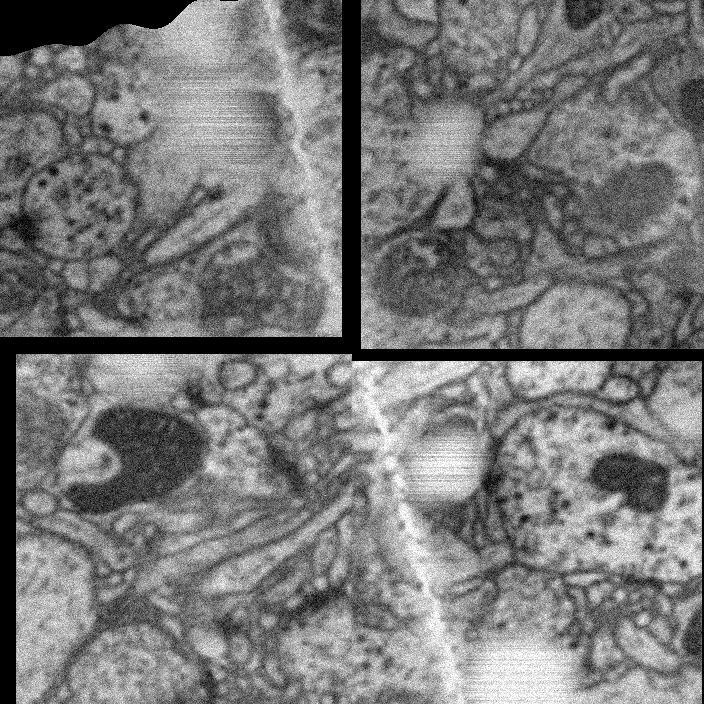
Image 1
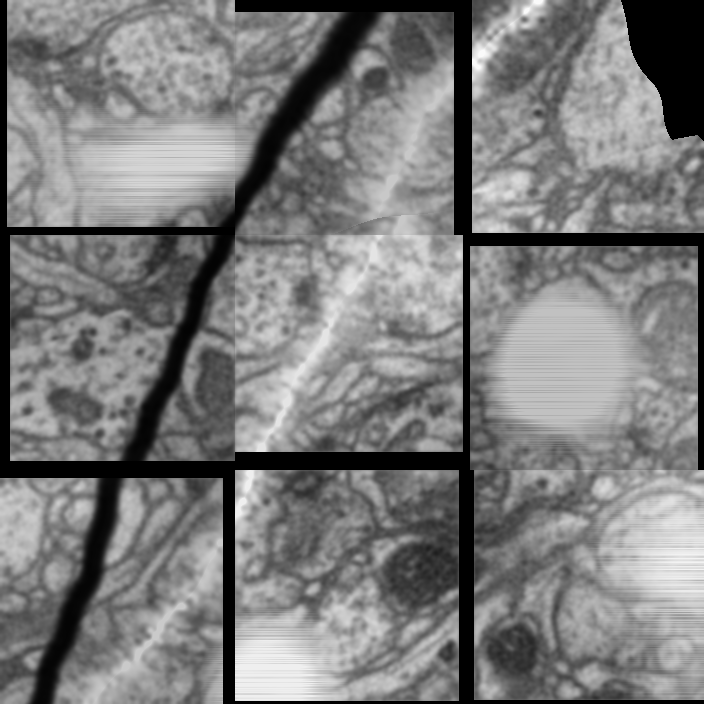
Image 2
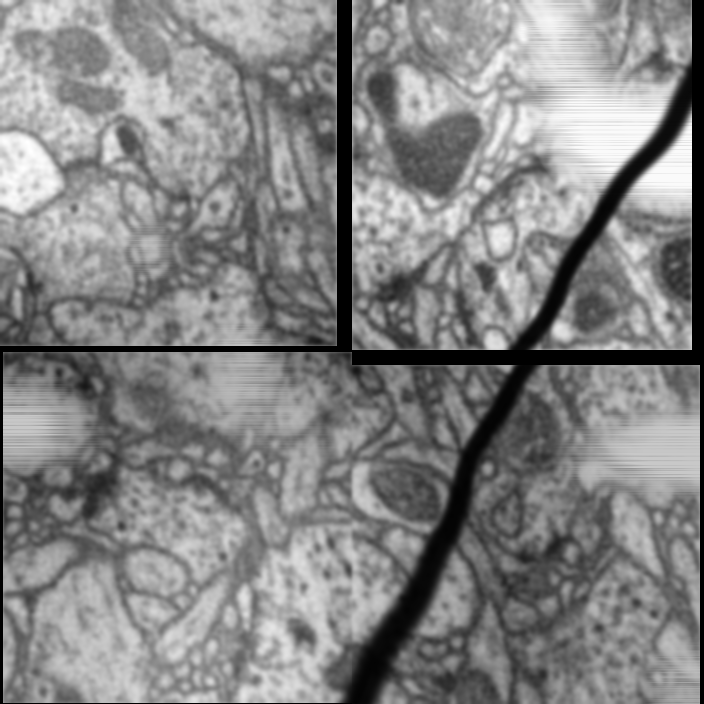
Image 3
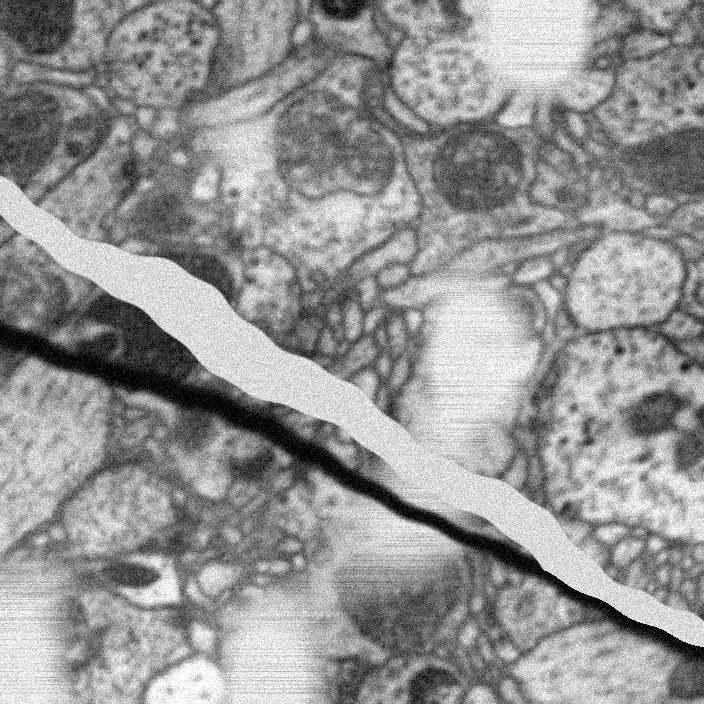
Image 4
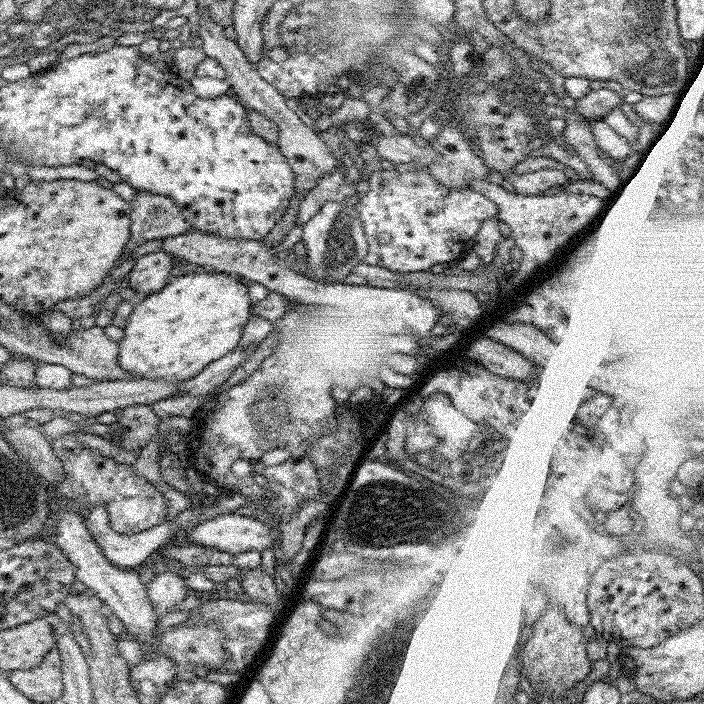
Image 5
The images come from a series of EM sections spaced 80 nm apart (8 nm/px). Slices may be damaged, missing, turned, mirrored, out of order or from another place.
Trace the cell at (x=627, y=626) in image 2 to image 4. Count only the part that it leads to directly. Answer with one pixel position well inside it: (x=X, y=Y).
(x=257, y=25)

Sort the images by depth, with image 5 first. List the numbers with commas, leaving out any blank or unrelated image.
5, 2, 3, 1, 4

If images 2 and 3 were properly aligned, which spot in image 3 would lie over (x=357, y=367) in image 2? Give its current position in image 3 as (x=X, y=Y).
(x=424, y=339)

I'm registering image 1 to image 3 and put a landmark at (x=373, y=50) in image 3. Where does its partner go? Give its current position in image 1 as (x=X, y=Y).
(x=57, y=509)

